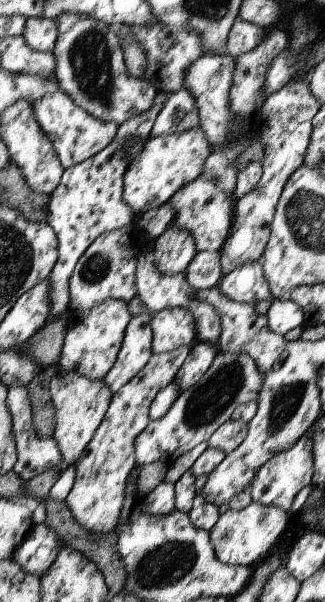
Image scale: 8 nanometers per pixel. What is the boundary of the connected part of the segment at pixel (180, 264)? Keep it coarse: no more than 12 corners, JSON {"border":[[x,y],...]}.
{"border":[[171,225],[151,254],[161,275],[183,273],[198,252],[187,230]]}

